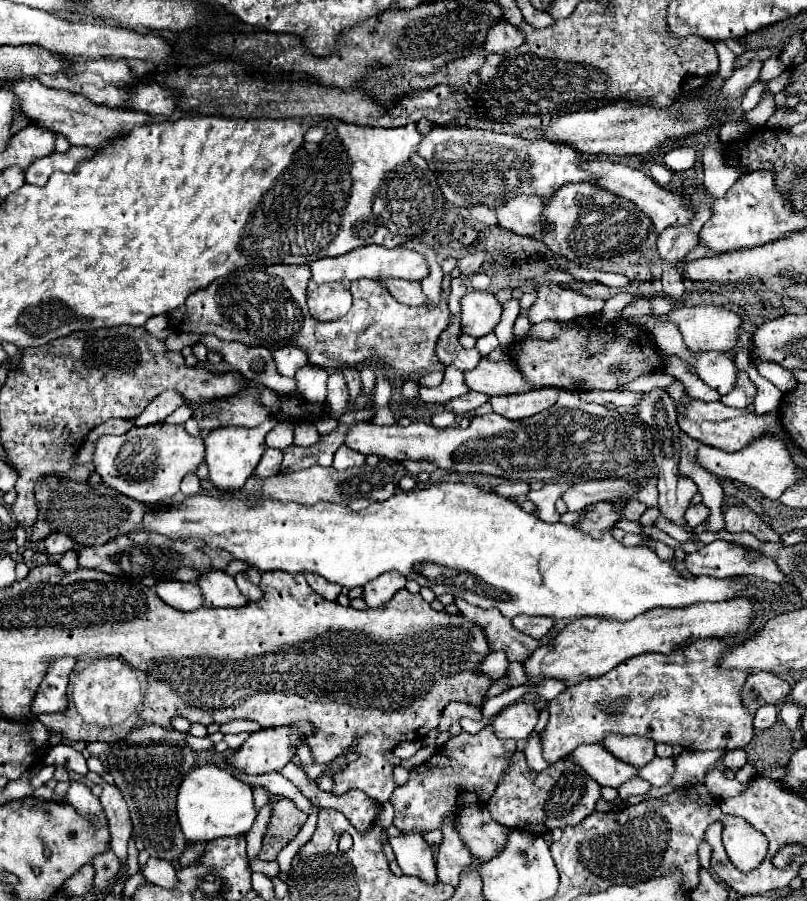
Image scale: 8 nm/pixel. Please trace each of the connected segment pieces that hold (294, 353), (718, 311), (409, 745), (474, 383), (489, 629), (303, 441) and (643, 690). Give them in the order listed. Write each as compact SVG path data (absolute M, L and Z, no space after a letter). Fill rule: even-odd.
M286 346L286 348L278 348L274 352L274 362L276 362L276 368L282 376L290 376L294 378L294 374L308 364L308 358L306 354L300 350L300 348L294 348L294 346Z
M720 306L678 308L658 318L674 320L674 324L678 324L690 352L726 352L734 346L740 328L740 316Z
M418 740L402 742L402 744L398 744L398 748L396 748L396 756L398 756L398 758L410 758L410 756L414 756L420 748L422 748L422 742L418 742Z
M482 358L480 364L472 372L466 372L464 376L466 376L466 384L472 390L484 393L489 397L534 390L534 386L531 387L530 382L524 380L518 366L510 360L494 364Z
M454 598L454 604L458 606L460 614L466 620L470 620L474 624L480 624L480 628L484 630L486 640L490 644L490 650L492 652L504 650L506 656L508 656L508 662L520 662L520 664L524 664L536 648L540 648L544 644L550 644L554 640L556 632L562 630L562 628L566 628L570 624L570 620L558 620L554 624L554 628L542 640L534 640L532 636L526 636L524 632L518 632L512 626L512 622L508 618L504 618L502 612L498 612L496 608L482 610L478 606L468 604L462 598Z
M302 421L294 425L294 443L297 446L309 447L318 442L320 436L309 421Z
M720 638L694 640L690 646L678 648L672 654L640 654L634 656L600 678L582 680L566 688L558 698L550 700L550 720L544 728L544 760L548 764L568 756L580 744L602 742L604 734L618 732L624 736L646 736L654 742L678 744L684 750L714 750L714 748L744 748L754 736L754 714L742 704L742 688L750 672L738 668L722 668L720 660L728 652L728 644Z

